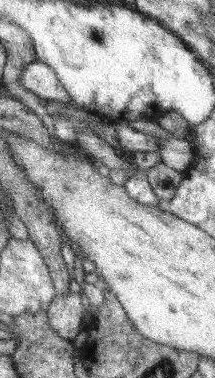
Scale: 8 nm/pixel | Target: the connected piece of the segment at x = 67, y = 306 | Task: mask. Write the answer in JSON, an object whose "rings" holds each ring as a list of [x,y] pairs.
{"rings":[[[69,292],[65,298],[56,294],[47,309],[47,322],[61,338],[73,342],[83,328],[81,322],[84,310],[82,293]]]}

